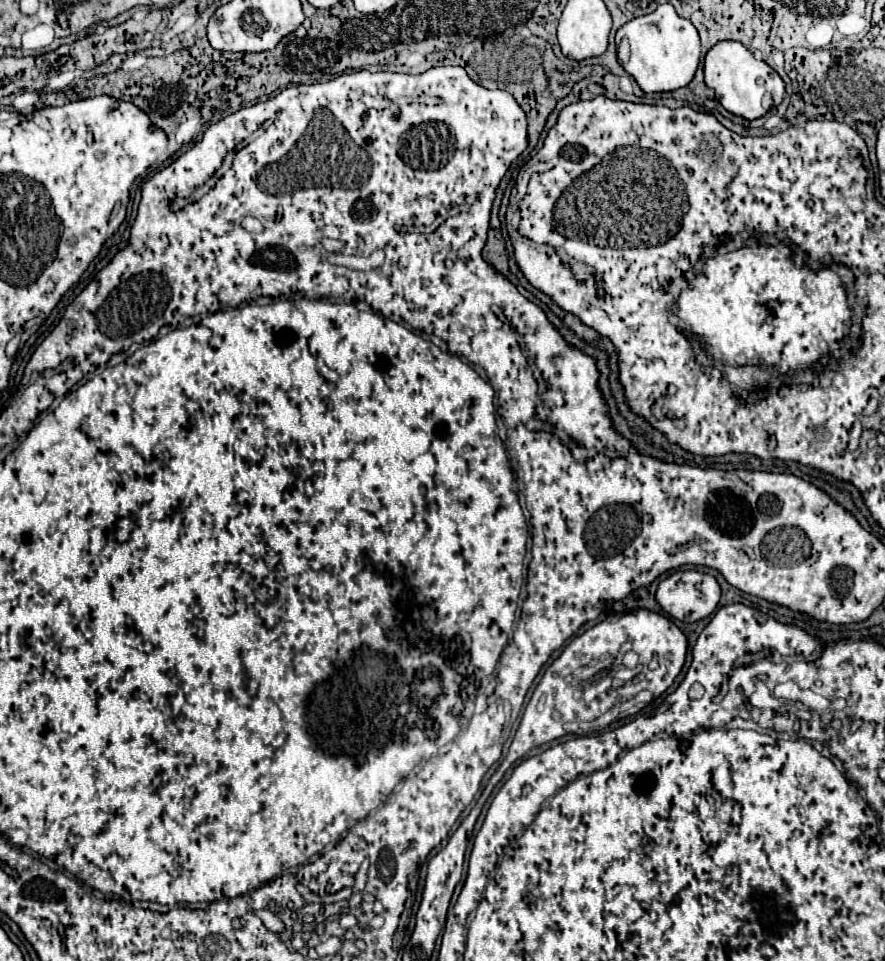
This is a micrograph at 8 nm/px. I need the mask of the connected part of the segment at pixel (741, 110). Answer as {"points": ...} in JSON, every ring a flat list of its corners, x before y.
{"points":[[721,41,705,55,705,83,715,91,715,99,731,113,743,119,759,119,765,115,761,107,763,95,769,91,767,81,771,67,765,61,753,57,753,53,739,41]]}

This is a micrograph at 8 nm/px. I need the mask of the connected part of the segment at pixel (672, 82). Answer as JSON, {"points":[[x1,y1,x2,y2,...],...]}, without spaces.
{"points":[[669,3,659,5,653,13,627,21,625,25,619,27,617,37,629,39,631,55,629,61,623,63,623,69,635,77,637,85,645,93,675,91,691,83,701,57,699,33,689,19,677,15,673,5]]}

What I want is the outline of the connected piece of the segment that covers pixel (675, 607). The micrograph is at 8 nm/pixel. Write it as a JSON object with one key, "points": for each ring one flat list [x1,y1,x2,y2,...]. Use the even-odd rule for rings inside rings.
{"points":[[677,571,657,585,655,599,665,613,695,623,709,617,721,599,721,587,715,577,699,571]]}

